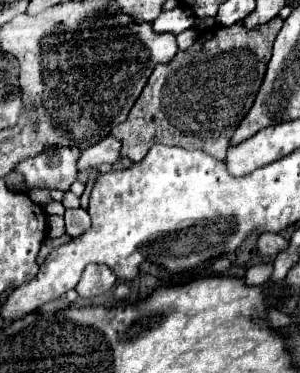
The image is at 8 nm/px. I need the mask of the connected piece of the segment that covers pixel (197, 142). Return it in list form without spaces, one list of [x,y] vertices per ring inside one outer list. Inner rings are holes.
[[[274,17],[270,23],[252,31],[246,31],[242,23],[236,23],[232,27],[216,27],[208,37],[200,39],[198,51],[194,51],[194,47],[190,51],[178,51],[170,63],[158,65],[158,69],[152,71],[128,119],[112,129],[112,135],[124,141],[122,155],[138,163],[146,157],[152,145],[164,143],[164,145],[182,147],[182,149],[202,149],[204,153],[210,153],[212,157],[224,159],[230,137],[234,135],[234,129],[242,123],[242,119],[250,111],[256,99],[256,93],[262,85],[266,65],[272,53],[272,41],[276,39],[280,27],[282,27],[280,17]]]

